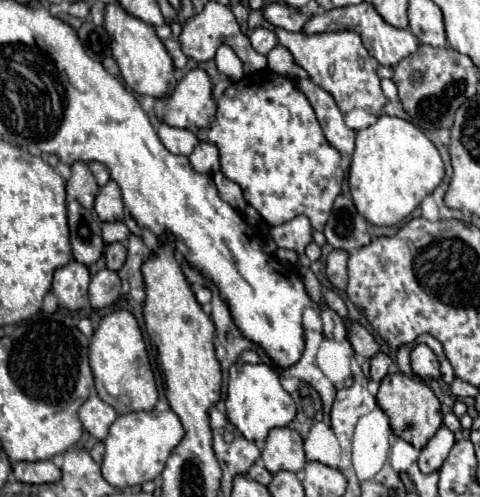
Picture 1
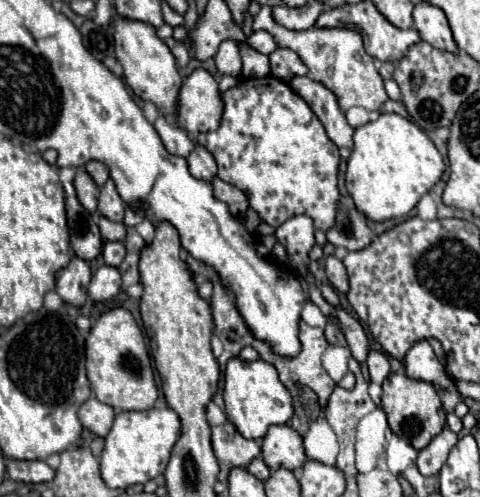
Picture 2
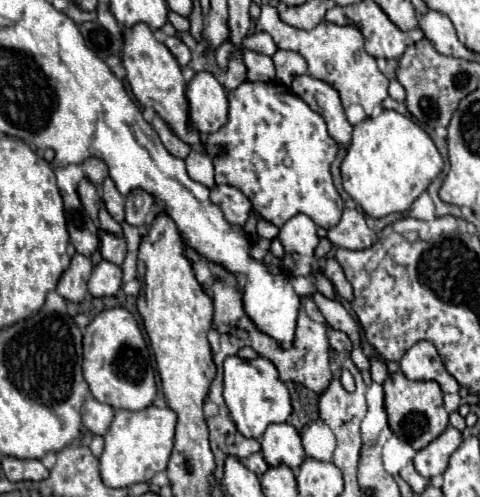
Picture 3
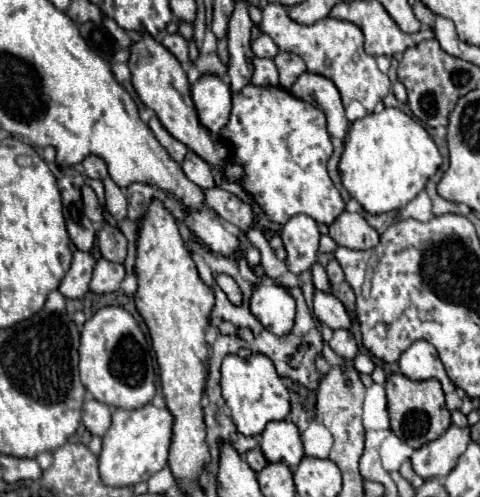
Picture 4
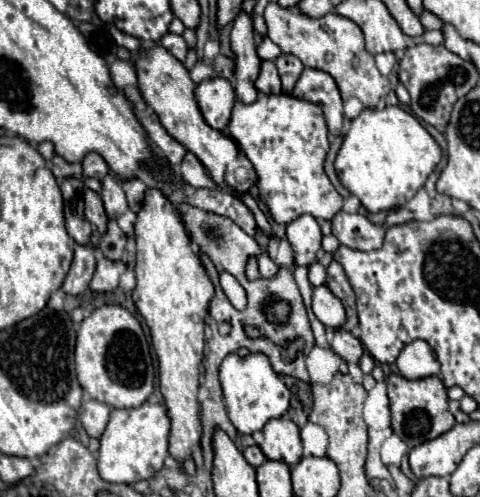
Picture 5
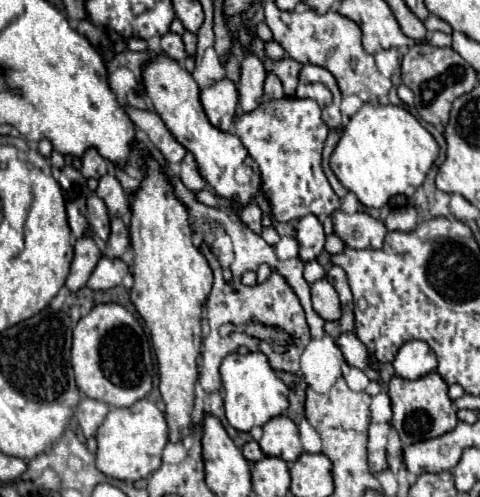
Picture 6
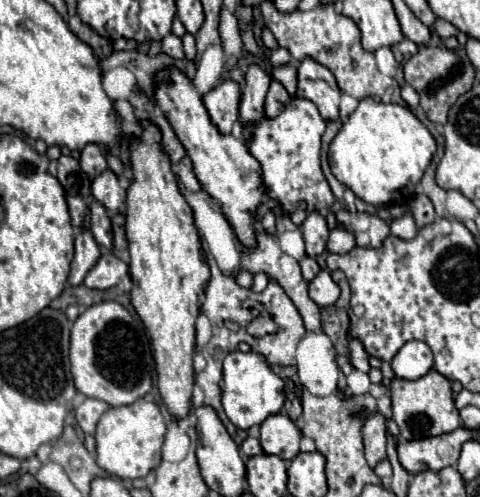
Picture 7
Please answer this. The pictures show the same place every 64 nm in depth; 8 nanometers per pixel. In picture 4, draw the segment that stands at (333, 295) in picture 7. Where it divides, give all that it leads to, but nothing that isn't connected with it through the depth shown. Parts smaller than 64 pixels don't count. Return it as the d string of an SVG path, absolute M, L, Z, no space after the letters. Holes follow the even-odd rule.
M324 292L314 294L314 314L326 326L346 328L346 330L350 330L352 326L344 304L332 294L324 294Z

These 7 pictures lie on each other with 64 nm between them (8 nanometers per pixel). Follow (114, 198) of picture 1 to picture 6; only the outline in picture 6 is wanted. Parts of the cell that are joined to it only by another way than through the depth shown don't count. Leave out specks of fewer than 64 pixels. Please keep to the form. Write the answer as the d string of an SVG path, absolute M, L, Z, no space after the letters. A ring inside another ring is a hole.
M106 174L106 176L100 178L96 194L106 202L106 208L108 208L110 216L124 216L130 210L128 196L122 190L122 186L116 180L114 174Z

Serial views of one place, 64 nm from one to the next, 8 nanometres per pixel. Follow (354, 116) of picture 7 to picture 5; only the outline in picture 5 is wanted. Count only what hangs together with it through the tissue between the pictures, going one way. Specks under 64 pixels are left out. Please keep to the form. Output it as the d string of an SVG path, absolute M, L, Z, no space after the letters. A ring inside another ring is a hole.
M386 106L384 110L366 108L350 122L334 166L350 194L354 194L368 212L380 212L394 210L408 202L424 186L440 160L442 150L426 128L402 108Z

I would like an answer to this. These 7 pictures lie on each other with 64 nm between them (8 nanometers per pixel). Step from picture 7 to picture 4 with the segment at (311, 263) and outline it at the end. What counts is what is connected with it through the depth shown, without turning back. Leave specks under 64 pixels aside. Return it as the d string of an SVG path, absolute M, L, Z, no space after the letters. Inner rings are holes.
M318 262L312 266L312 278L314 278L316 290L320 290L320 292L330 292L330 282L328 282L326 270L324 270Z

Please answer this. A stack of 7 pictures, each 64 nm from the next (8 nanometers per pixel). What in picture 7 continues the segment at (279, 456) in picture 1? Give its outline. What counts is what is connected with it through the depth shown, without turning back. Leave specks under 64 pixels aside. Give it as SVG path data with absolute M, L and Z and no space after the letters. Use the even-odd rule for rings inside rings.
M280 412L262 422L260 446L266 454L276 454L284 460L292 460L300 452L302 432L288 418L288 414Z

